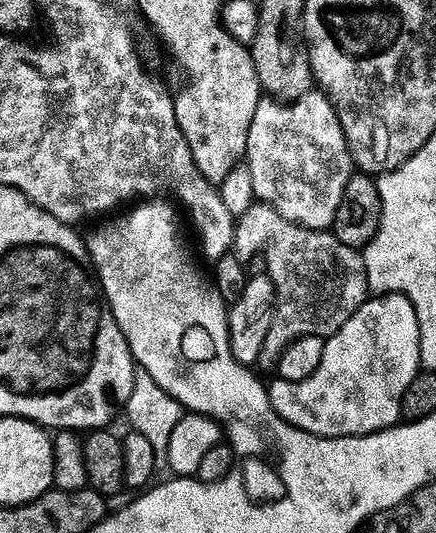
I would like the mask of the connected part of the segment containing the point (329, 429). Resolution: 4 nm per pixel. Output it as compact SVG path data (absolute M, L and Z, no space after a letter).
M399 292L375 294L364 300L362 306L337 330L323 341L321 362L309 378L289 382L278 378L267 384L269 402L285 422L318 436L368 436L382 428L393 428L401 420L401 401L409 382L420 372L419 327L413 302Z

